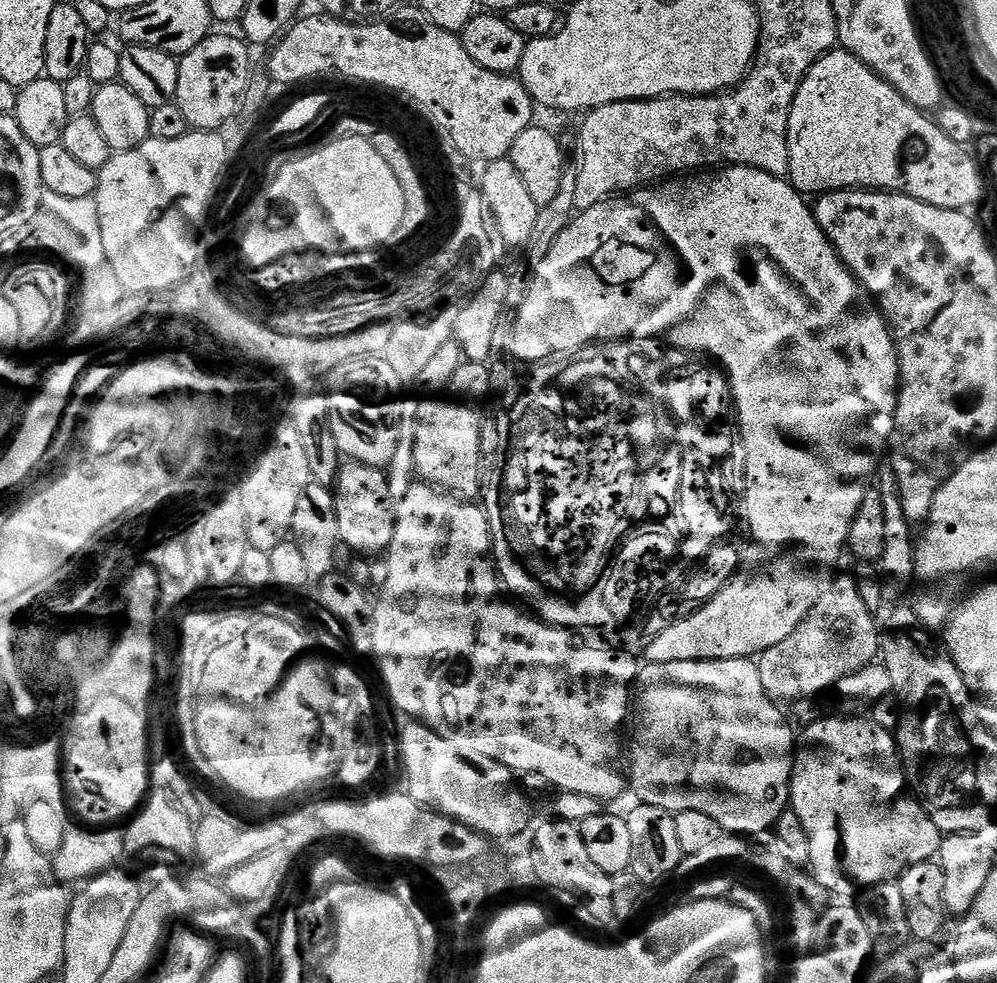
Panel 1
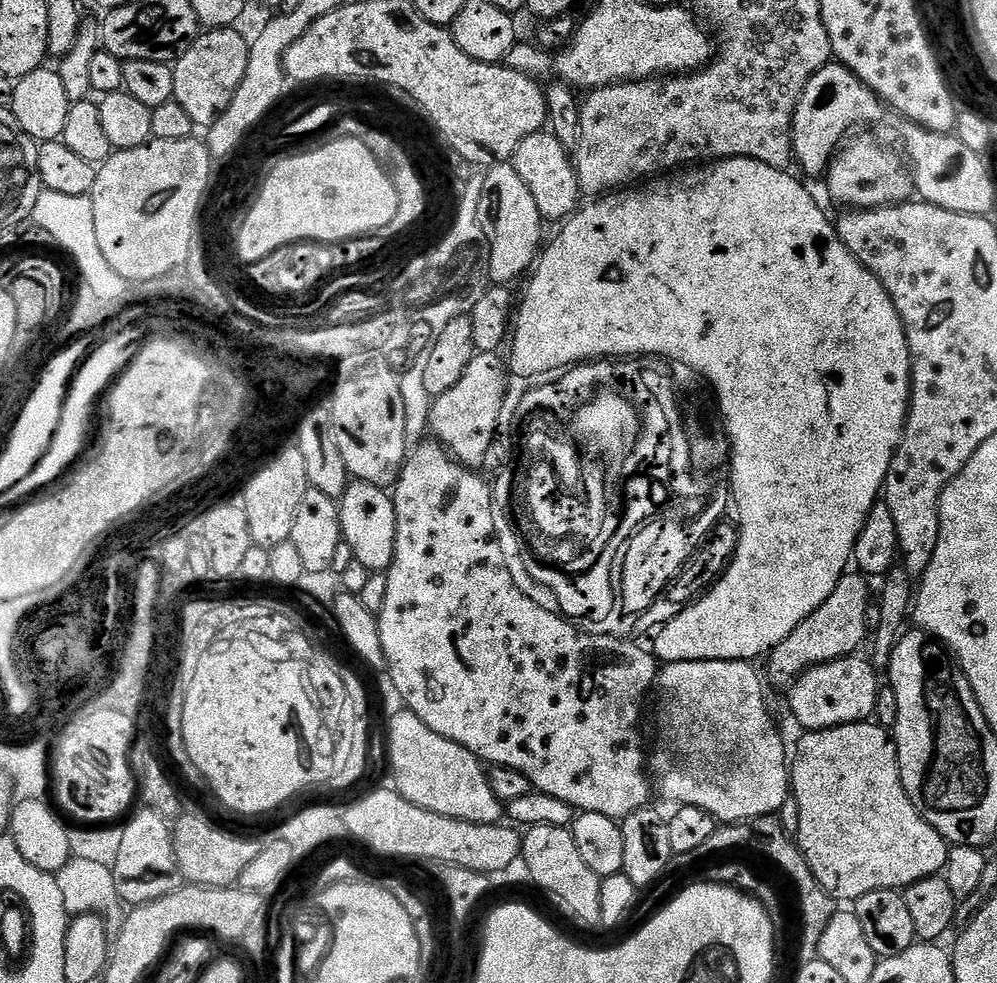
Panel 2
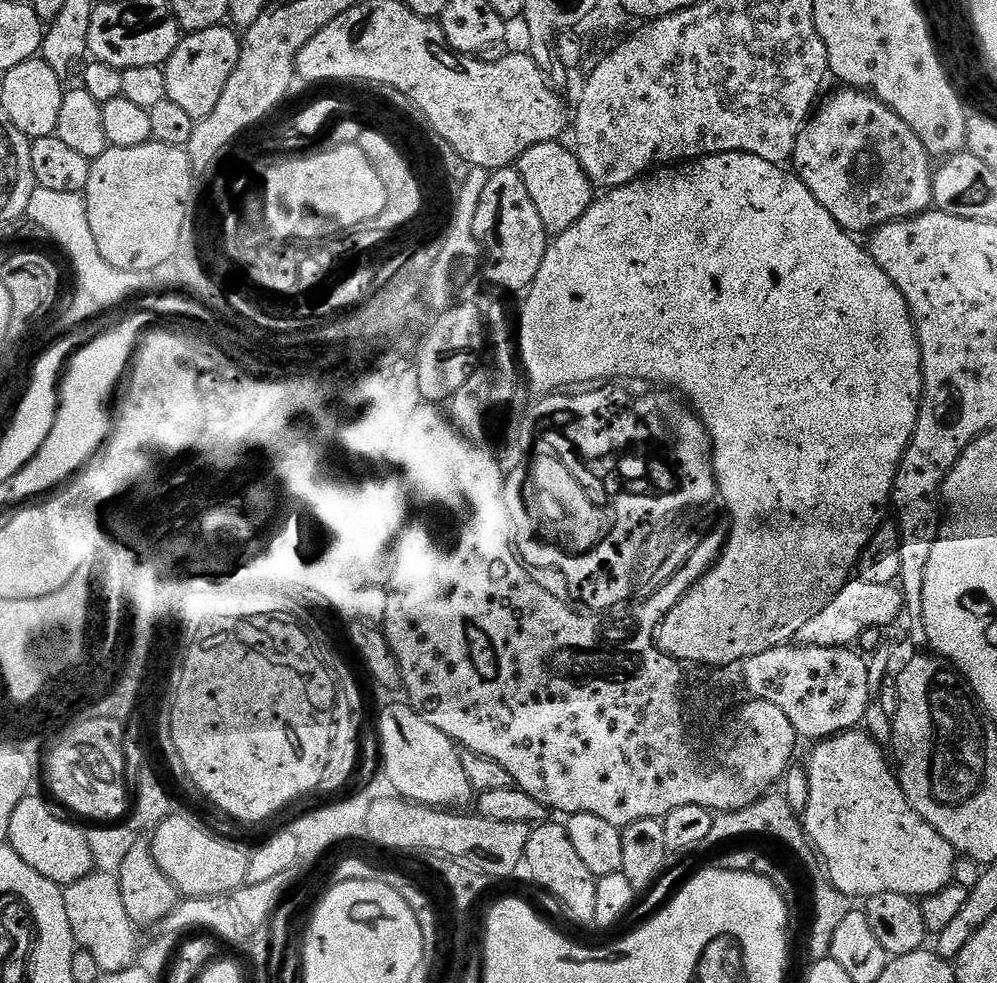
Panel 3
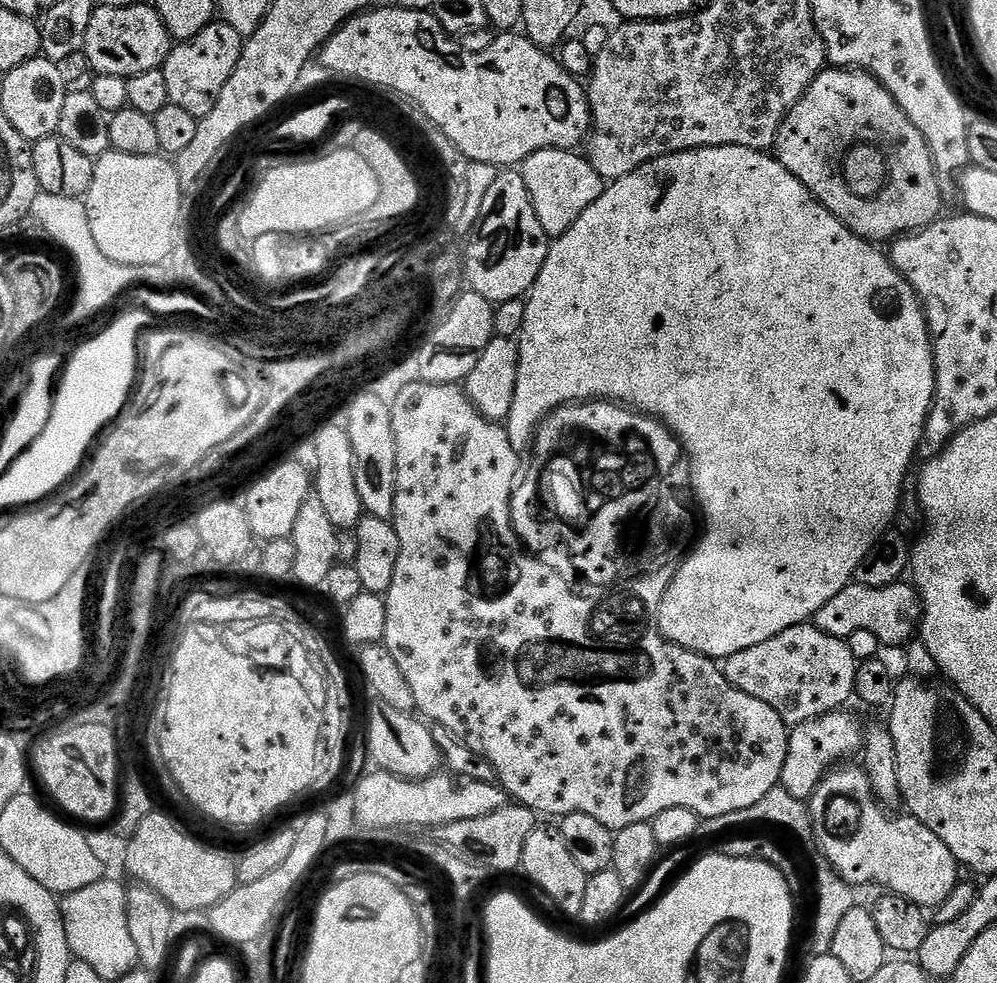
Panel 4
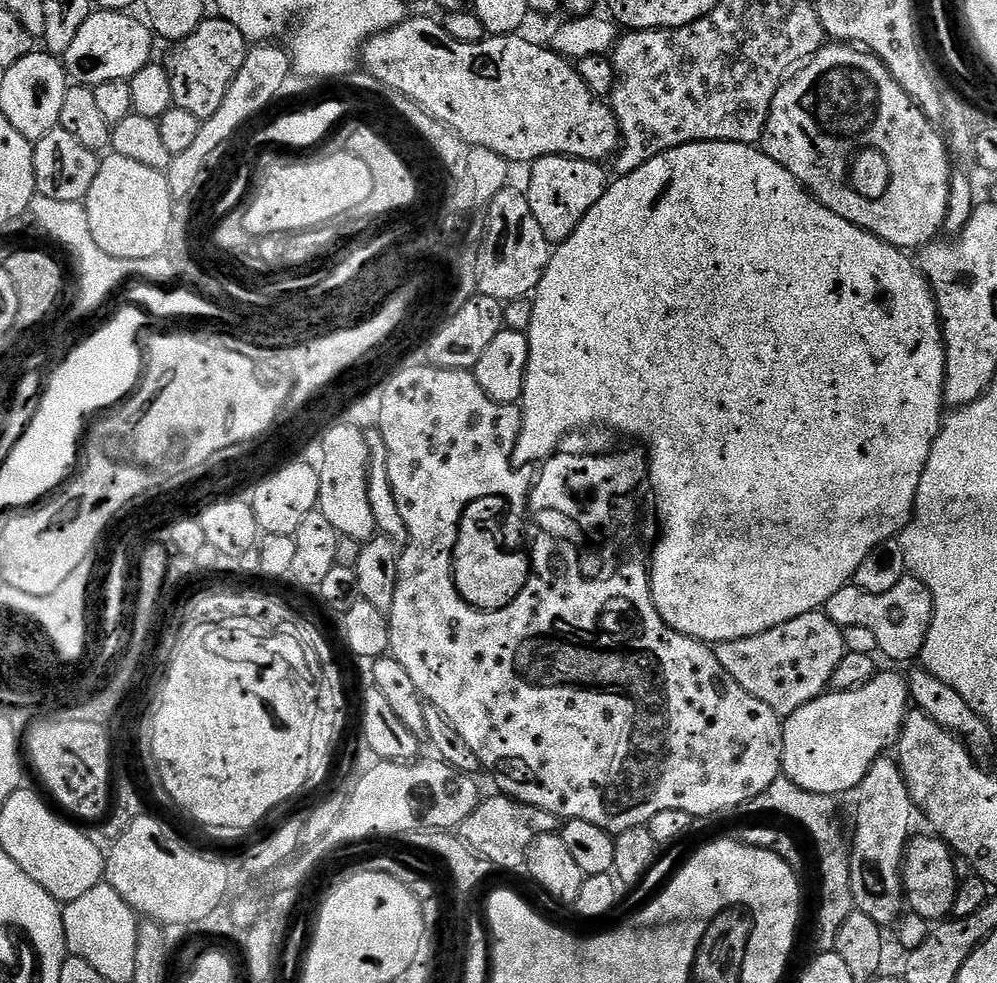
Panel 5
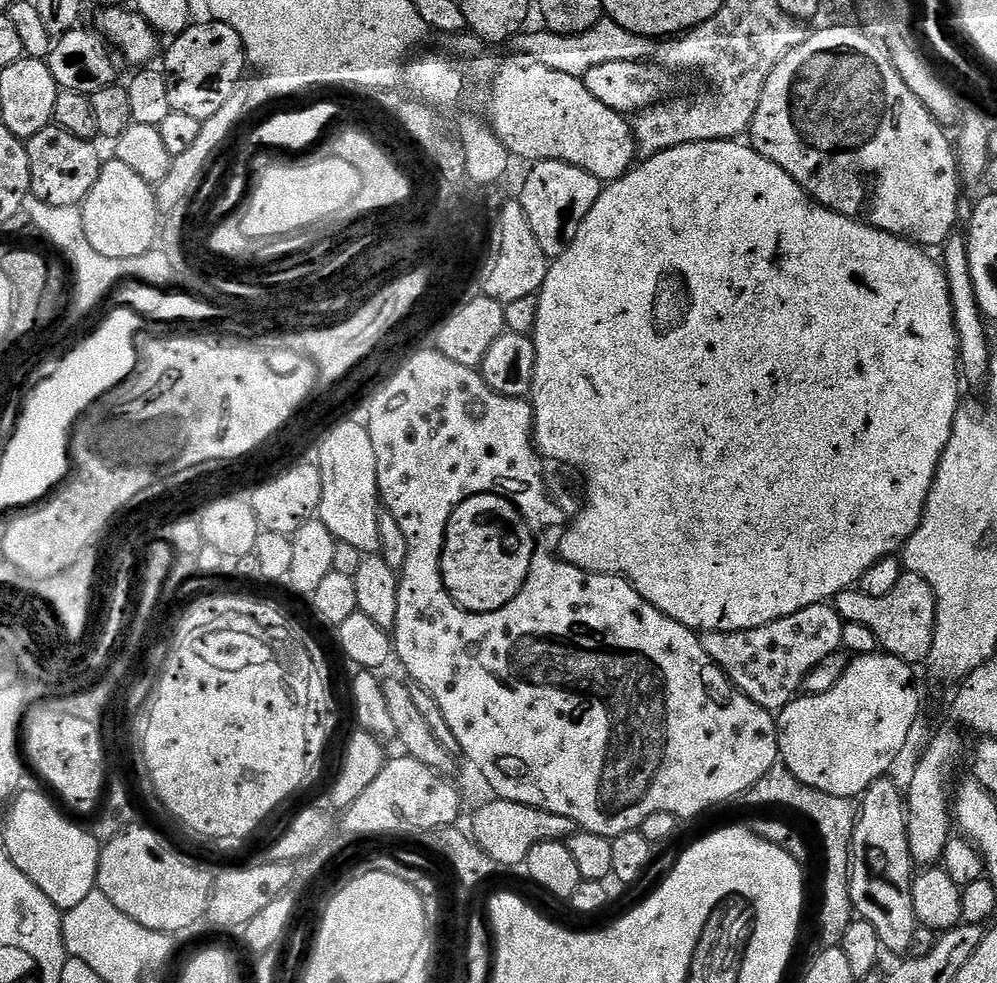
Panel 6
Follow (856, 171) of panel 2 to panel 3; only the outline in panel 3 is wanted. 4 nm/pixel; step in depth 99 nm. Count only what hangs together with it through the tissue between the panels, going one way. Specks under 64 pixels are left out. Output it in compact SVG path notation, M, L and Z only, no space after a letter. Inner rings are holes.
M851 86L841 89L829 100L821 99L800 129L790 161L795 175L822 202L830 218L849 234L868 234L884 224L910 220L929 211L933 207L934 164L922 142L918 142L918 134L875 95ZM859 152L876 159L876 177L868 185L859 184L852 173Z

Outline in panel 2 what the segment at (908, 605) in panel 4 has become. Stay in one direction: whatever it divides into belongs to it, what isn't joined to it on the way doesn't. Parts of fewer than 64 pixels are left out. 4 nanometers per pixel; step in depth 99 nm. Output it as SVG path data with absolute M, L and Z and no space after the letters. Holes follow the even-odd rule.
M845 574L838 582L838 586L834 586L834 594L830 594L830 598L826 598L826 602L822 602L822 606L818 606L818 610L814 610L810 618L806 618L806 622L799 624L768 653L766 680L769 685L772 683L776 688L787 689L813 664L825 664L861 651L860 643L863 642L864 635L869 635L870 632L867 584L869 581L863 575L852 575Z

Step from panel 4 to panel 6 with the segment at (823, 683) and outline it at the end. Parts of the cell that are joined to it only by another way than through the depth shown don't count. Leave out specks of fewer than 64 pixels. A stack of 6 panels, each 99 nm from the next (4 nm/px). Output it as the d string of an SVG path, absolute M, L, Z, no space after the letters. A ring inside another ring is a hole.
M831 603L806 606L806 610L798 610L798 614L786 614L786 618L778 618L778 622L770 622L766 626L758 626L754 630L741 632L705 632L700 636L702 646L710 658L734 682L738 690L745 692L758 706L767 712L776 714L785 708L791 700L796 699L803 689L804 679L814 666L818 666L830 654L841 651L844 621L840 619Z

